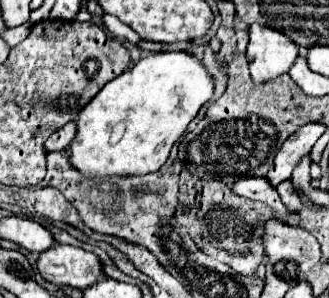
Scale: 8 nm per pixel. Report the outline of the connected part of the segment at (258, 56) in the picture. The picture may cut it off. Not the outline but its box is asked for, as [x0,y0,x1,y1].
[245,24,299,84]

